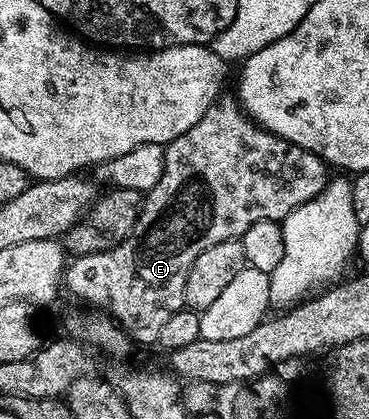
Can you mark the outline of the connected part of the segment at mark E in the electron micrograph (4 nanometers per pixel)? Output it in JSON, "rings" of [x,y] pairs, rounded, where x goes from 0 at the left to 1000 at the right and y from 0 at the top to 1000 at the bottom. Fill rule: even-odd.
{"rings":[[[618,227],[602,229],[585,251],[561,255],[561,274],[550,274],[550,284],[539,284],[539,294],[528,294],[528,303],[518,303],[518,313],[496,313],[496,322],[485,322],[485,332],[474,332],[444,348],[442,418],[431,418],[431,437],[420,437],[420,446],[409,446],[390,463],[377,523],[350,561],[333,568],[306,594],[268,599],[257,609],[236,609],[233,613],[195,616],[171,654],[171,680],[179,692],[187,687],[214,716],[255,728],[263,735],[255,740],[285,742],[285,735],[295,735],[290,740],[293,754],[314,766],[339,788],[339,802],[358,809],[369,821],[374,814],[382,823],[407,821],[412,826],[431,809],[431,788],[447,776],[461,752],[474,752],[474,742],[501,735],[501,668],[512,654],[512,640],[523,635],[539,609],[550,609],[550,599],[561,599],[561,589],[583,589],[583,580],[648,570],[664,558],[669,542],[705,527],[748,527],[753,532],[770,527],[780,508],[799,504],[799,494],[854,475],[854,465],[873,461],[897,430],[894,406],[875,377],[799,341],[770,337],[762,327],[726,317],[664,272],[664,263],[629,229],[621,232]]]}

